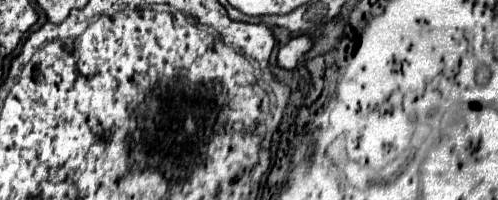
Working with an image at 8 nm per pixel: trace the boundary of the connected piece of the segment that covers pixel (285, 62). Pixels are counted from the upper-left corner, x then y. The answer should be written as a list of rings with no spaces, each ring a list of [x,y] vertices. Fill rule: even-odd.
[[[308,35],[294,37],[288,45],[280,47],[280,51],[278,51],[278,63],[280,63],[280,67],[294,69],[296,63],[312,49],[312,45],[314,45],[314,41]]]

